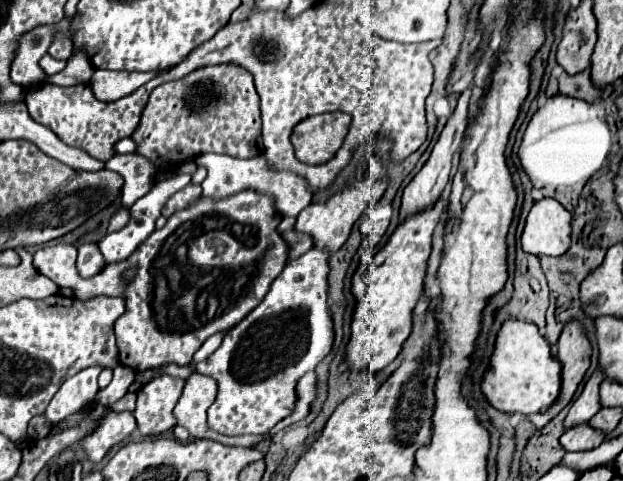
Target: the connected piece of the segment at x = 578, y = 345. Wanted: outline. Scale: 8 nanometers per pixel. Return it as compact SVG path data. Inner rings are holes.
M580 321L568 323L558 339L558 359L562 363L562 391L558 401L546 411L552 417L558 415L572 399L576 387L584 379L592 357L592 345L586 337L584 325Z

